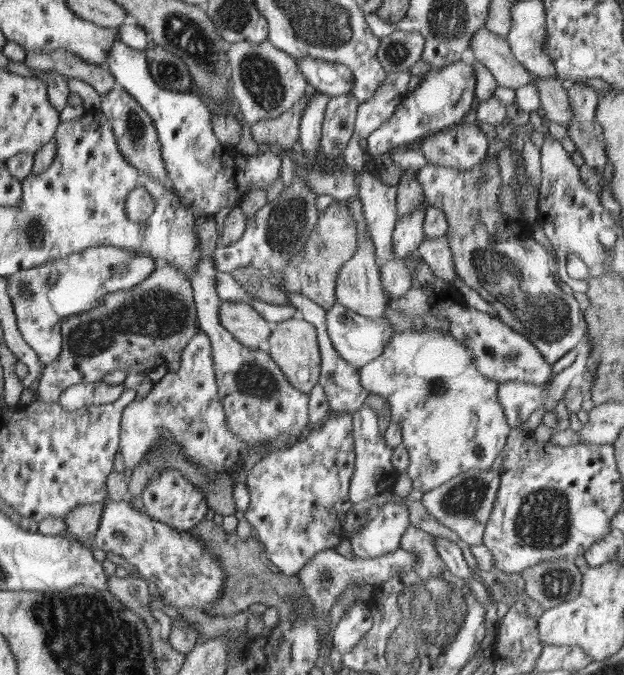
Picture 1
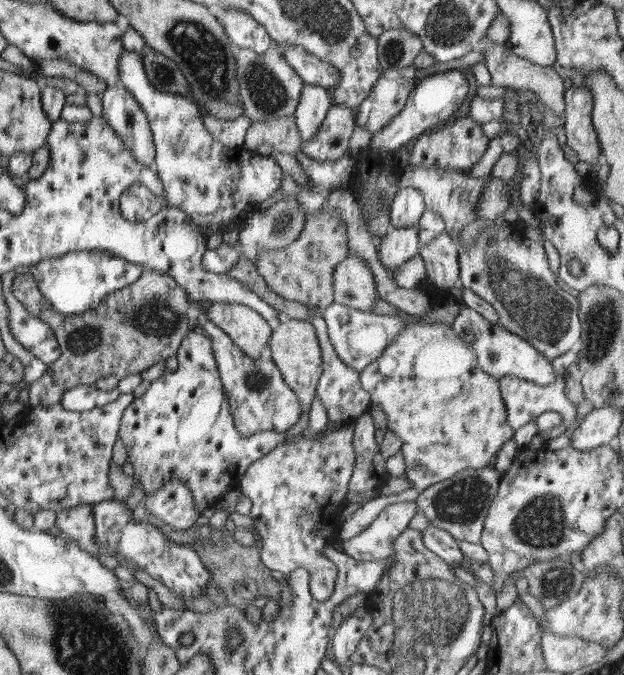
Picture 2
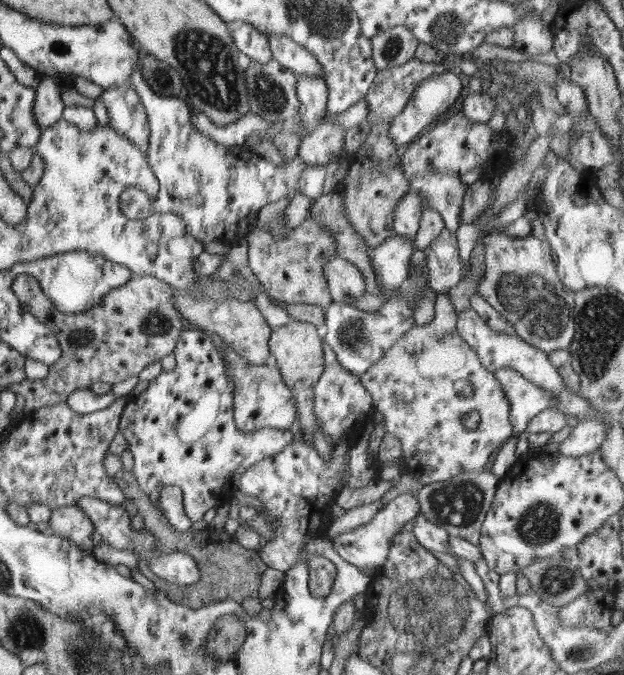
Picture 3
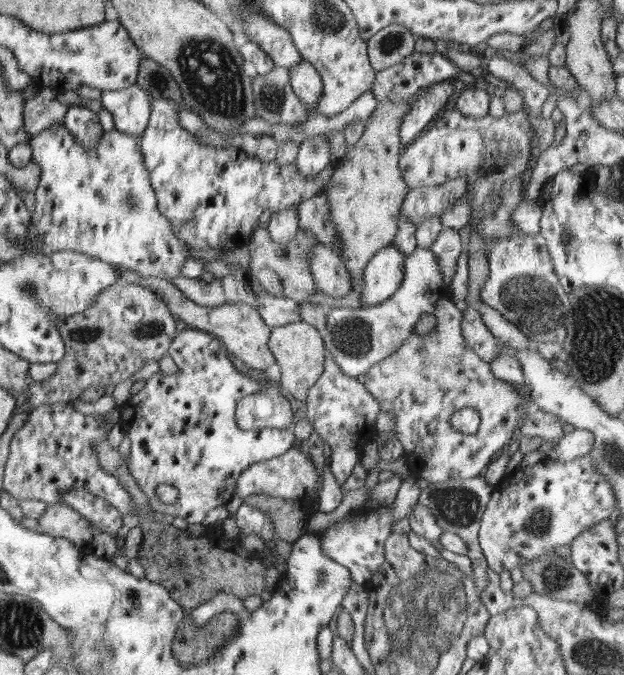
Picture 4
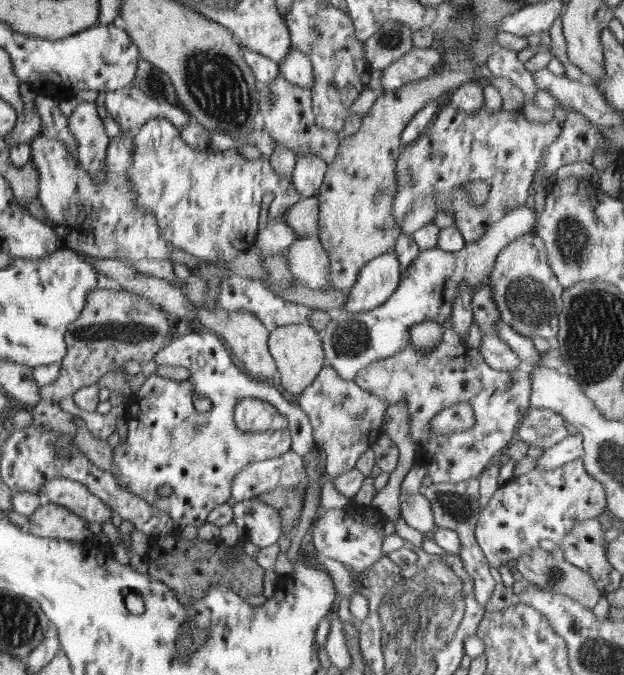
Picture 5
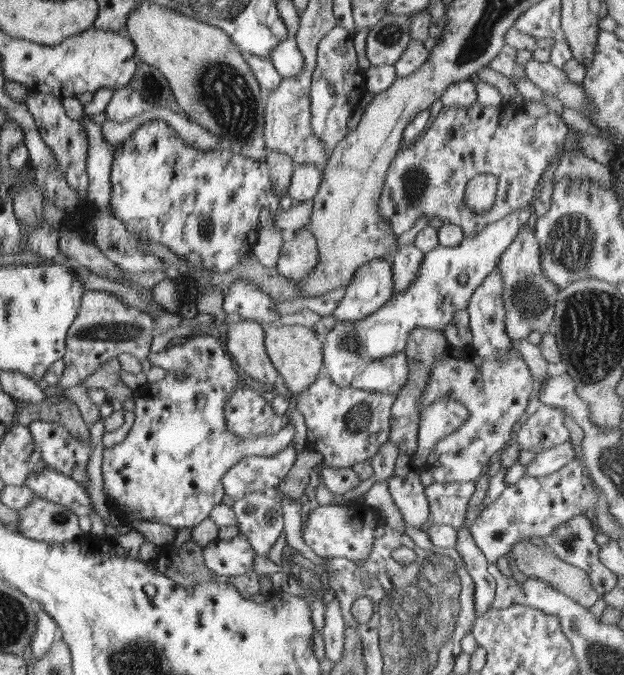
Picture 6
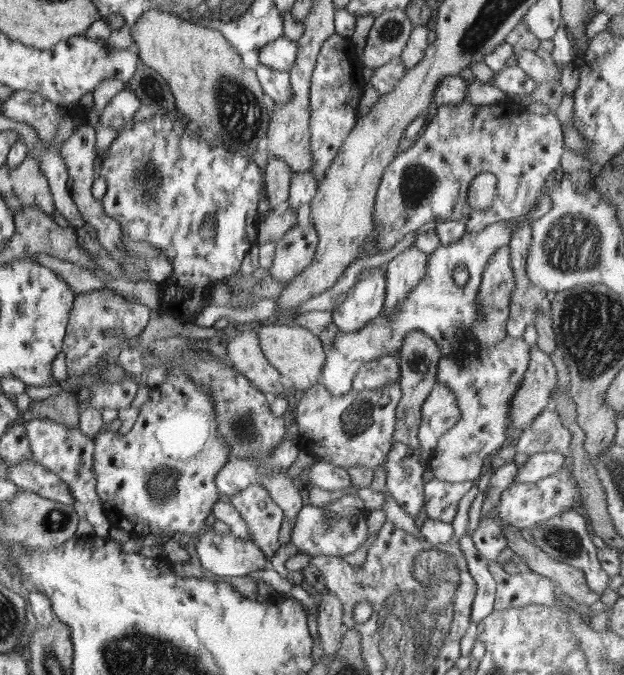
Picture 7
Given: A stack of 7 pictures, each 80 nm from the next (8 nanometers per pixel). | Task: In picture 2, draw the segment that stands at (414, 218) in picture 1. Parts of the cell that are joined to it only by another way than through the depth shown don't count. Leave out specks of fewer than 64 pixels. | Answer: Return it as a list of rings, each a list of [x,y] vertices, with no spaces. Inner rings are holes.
[[[417,226],[406,228],[391,228],[387,235],[378,243],[377,250],[382,264],[393,272],[419,254],[421,242]]]

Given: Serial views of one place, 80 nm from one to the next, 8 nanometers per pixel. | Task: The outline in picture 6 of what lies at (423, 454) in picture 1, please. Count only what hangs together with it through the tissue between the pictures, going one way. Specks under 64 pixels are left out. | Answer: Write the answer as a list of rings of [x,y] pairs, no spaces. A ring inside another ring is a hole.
[[[511,344],[509,354],[507,356],[503,356],[503,358],[484,358],[481,357],[474,348],[467,347],[467,348],[456,348],[452,346],[448,346],[444,352],[440,353],[436,358],[435,361],[432,363],[431,369],[429,370],[429,377],[427,380],[427,383],[425,384],[424,390],[422,391],[422,394],[419,398],[419,412],[421,412],[433,402],[436,402],[439,400],[439,398],[443,398],[444,396],[448,396],[450,399],[454,401],[458,401],[459,403],[462,403],[468,410],[469,410],[469,417],[467,418],[467,421],[454,432],[451,432],[450,434],[446,435],[443,439],[440,439],[436,446],[434,447],[434,450],[429,454],[429,457],[427,458],[426,462],[426,469],[430,470],[430,474],[432,474],[434,480],[436,482],[468,482],[468,481],[477,481],[481,478],[482,474],[486,472],[484,469],[484,466],[487,466],[488,460],[496,454],[496,452],[499,452],[499,450],[504,449],[509,443],[508,441],[511,439],[510,436],[512,436],[512,428],[514,428],[514,424],[524,416],[524,412],[526,410],[526,407],[528,406],[528,401],[530,400],[532,396],[532,392],[534,392],[534,386],[535,386],[535,380],[533,379],[532,373],[530,372],[529,365],[526,364],[525,360],[522,360],[522,357],[519,355],[519,352],[515,349],[515,346]],[[405,352],[368,362],[363,371],[351,382],[360,390],[384,394],[398,394],[407,383],[410,374]]]

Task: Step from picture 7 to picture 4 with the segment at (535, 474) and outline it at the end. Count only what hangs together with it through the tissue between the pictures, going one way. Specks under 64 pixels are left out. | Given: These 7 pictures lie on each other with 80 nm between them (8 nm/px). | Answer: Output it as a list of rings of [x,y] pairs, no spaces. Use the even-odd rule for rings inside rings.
[[[574,429],[574,431],[564,434],[558,444],[547,454],[546,459],[566,462],[574,458],[589,455],[594,444],[594,433],[584,429]]]

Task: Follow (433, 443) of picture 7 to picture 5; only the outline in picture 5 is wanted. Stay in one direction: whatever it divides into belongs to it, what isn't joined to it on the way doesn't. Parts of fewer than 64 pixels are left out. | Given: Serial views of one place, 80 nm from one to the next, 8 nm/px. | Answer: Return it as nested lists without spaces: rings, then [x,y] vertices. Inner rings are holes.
[[[468,405],[443,408],[430,422],[431,435],[470,430],[475,425],[474,409]]]

